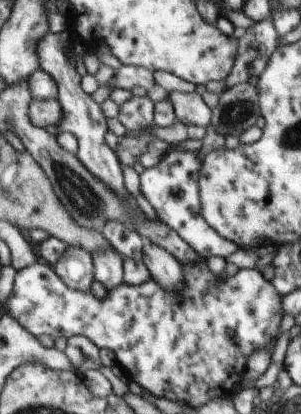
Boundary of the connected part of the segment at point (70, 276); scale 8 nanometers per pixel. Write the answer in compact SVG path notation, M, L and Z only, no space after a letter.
M71 245L64 252L64 257L61 257L57 269L69 287L79 289L79 291L92 291L94 289L97 280L96 265L94 254L89 253L87 249Z

